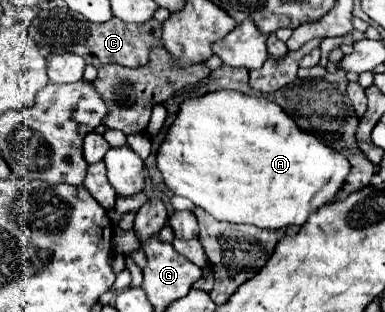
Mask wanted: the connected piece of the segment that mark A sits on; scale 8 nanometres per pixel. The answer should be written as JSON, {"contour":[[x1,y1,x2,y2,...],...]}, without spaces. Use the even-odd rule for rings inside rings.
{"contour":[[215,90,181,104,175,122,157,150,157,170,173,194,189,198,217,220,255,224,259,228,287,228,305,224,317,206,337,196,349,174,349,162,313,134,297,128,275,102,235,90]]}

